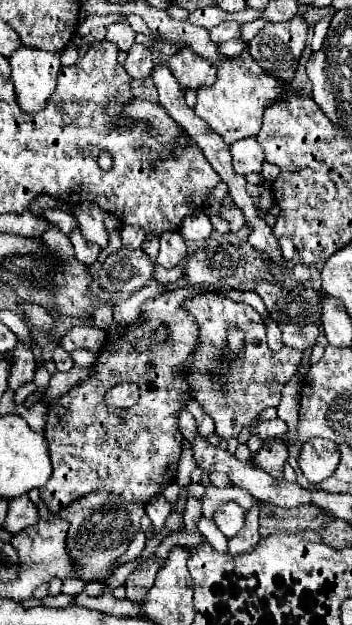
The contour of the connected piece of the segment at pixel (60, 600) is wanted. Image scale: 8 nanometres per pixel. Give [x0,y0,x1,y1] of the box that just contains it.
[43,593,75,607]

